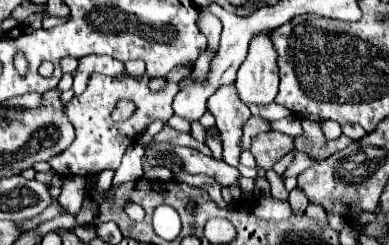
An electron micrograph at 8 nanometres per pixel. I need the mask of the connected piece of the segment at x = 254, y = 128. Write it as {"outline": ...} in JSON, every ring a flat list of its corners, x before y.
{"outline":[[252,115,252,117,250,117,246,123,244,123,244,139,242,139,242,147,244,147,244,149,248,149,250,139,252,139,254,135,270,130,270,121,260,119,260,117,254,117,254,115]]}

